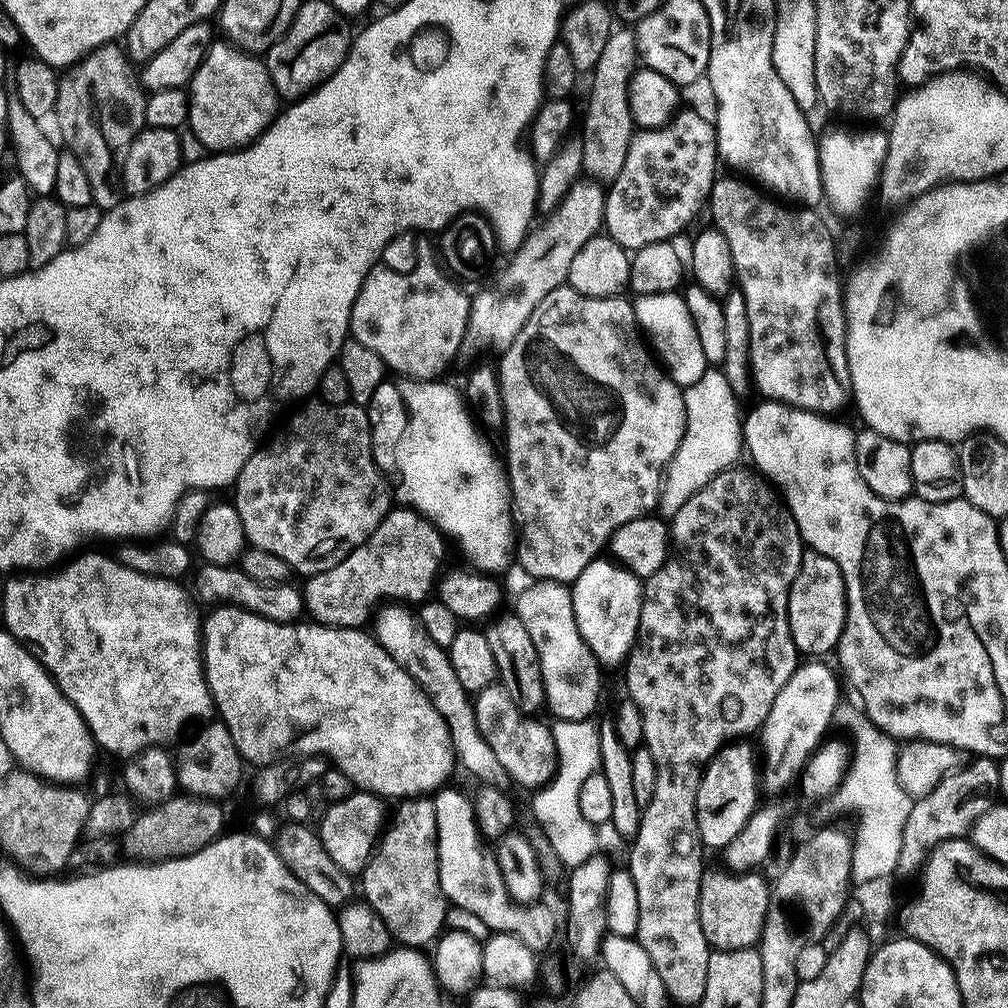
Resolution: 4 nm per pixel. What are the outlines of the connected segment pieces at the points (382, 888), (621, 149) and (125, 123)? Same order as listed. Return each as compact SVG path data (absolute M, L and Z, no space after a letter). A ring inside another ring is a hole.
M408 798L396 812L394 826L389 827L378 847L373 851L368 864L364 867L363 899L382 918L386 930L397 945L423 949L424 944L431 945L445 931L445 920L450 903L444 896L439 882L439 850L436 845L435 806L428 798Z
M620 26L612 31L590 75L592 86L586 93L588 109L584 112L584 136L582 135L583 175L599 182L611 185L626 162L628 147L634 135L634 125L628 105L628 79L638 67L636 51L636 33L631 27Z
M116 42L101 44L59 77L58 102L54 113L60 136L68 143L65 144L67 151L74 153L78 162L82 162L82 170L86 170L92 203L102 210L120 203L122 192L116 181L120 163L132 139L145 127L146 92L127 51L118 45Z

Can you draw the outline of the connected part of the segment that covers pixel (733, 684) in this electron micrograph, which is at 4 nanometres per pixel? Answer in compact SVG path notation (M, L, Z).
M733 466L718 473L678 514L670 518L670 551L664 565L652 576L643 581L644 597L640 607L640 621L636 631L636 643L628 653L628 659L622 671L628 675L627 699L633 700L642 714L642 730L644 731L643 747L650 750L656 767L654 778L654 794L648 804L643 805L640 814L640 829L631 841L632 849L627 849L628 864L626 871L634 878L634 890L638 890L638 930L634 939L649 955L656 975L662 980L669 1001L680 1004L699 1005L702 994L706 994L706 970L708 969L708 953L710 945L706 942L706 934L702 934L700 925L700 883L706 871L704 865L705 849L700 843L696 803L698 802L698 786L704 777L706 765L716 757L716 753L729 742L748 738L748 735L759 733L764 727L766 714L770 714L770 706L774 706L774 698L778 698L778 690L786 686L788 679L795 674L798 667L798 653L788 621L788 591L798 574L798 566L802 562L802 554L806 545L798 526L792 517L792 511L778 495L777 489L759 471L751 467Z

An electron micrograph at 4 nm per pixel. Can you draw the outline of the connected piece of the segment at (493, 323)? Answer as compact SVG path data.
M578 182L573 186L564 201L529 231L520 249L509 259L512 261L497 274L496 281L476 297L471 297L468 329L460 344L461 357L476 360L483 352L502 354L512 345L514 338L518 338L522 326L526 326L530 314L534 314L534 306L538 306L550 290L567 281L574 254L586 246L591 236L601 231L604 222L605 191L597 183L584 183L588 182Z

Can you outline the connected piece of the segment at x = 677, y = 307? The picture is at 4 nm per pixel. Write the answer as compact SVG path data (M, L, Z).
M677 293L639 296L633 303L637 325L645 332L655 355L667 370L672 381L680 387L688 387L698 382L708 370L708 363L698 339L697 328L690 318L686 299Z

